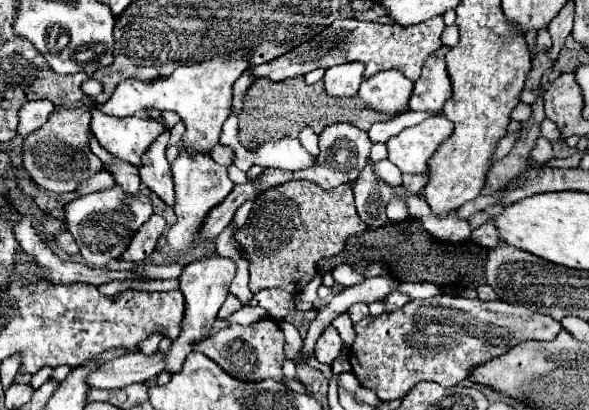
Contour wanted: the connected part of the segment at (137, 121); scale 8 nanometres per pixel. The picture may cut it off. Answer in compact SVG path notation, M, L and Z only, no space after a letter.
M91 110L91 132L97 142L113 156L139 166L141 154L149 144L163 134L163 124L149 118L115 118L105 116L101 110Z

